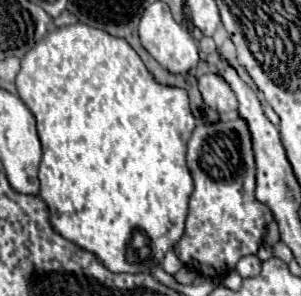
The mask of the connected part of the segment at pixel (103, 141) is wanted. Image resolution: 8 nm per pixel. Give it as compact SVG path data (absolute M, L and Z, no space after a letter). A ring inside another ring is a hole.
M82 22L48 32L44 36L44 40L40 40L40 44L36 44L22 58L22 66L20 66L20 72L16 76L16 90L18 90L20 100L34 114L36 124L38 124L38 136L42 142L42 152L44 152L42 162L40 162L40 174L38 174L40 198L48 204L50 220L52 220L52 226L56 228L56 232L60 232L66 240L72 240L80 248L96 254L104 262L104 266L112 272L140 274L140 272L148 272L150 266L162 262L164 254L176 244L176 240L180 240L180 236L184 232L184 220L188 214L188 200L190 200L190 194L194 190L192 176L190 176L188 166L186 166L186 142L194 130L194 116L190 112L186 90L156 82L154 76L146 70L140 56L134 52L134 48L124 38L112 36L106 30L100 30L100 28L82 24ZM136 230L144 232L148 236L148 248L136 248L132 244L132 236Z

